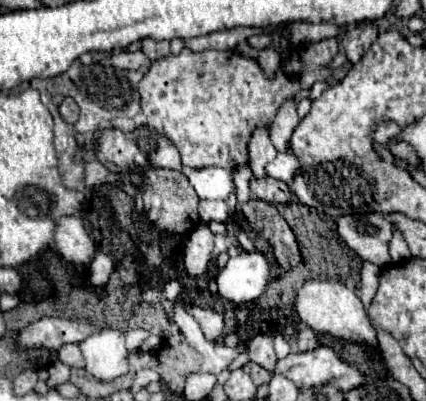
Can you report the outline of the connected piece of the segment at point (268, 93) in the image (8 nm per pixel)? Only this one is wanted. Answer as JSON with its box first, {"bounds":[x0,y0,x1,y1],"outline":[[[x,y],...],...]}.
{"bounds":[139,38,337,170],"outline":[[[327,38],[303,48],[297,48],[297,52],[291,54],[287,62],[281,64],[281,70],[275,78],[267,78],[263,70],[259,68],[257,60],[243,58],[233,50],[205,50],[205,52],[193,52],[189,48],[183,48],[177,56],[169,54],[165,58],[159,58],[151,64],[149,72],[139,82],[139,94],[141,94],[141,108],[147,116],[147,124],[155,128],[159,134],[171,138],[181,152],[183,166],[193,168],[205,168],[205,166],[219,166],[225,170],[235,170],[239,164],[245,164],[247,158],[247,142],[257,126],[269,126],[279,110],[279,106],[293,98],[299,90],[311,88],[317,80],[327,80],[331,70],[327,64],[337,54],[337,40]]]}

